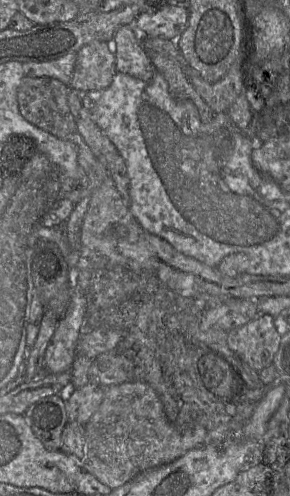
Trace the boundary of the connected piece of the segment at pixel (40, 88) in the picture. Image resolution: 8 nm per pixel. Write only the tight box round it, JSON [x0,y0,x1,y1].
[17,76,97,173]

